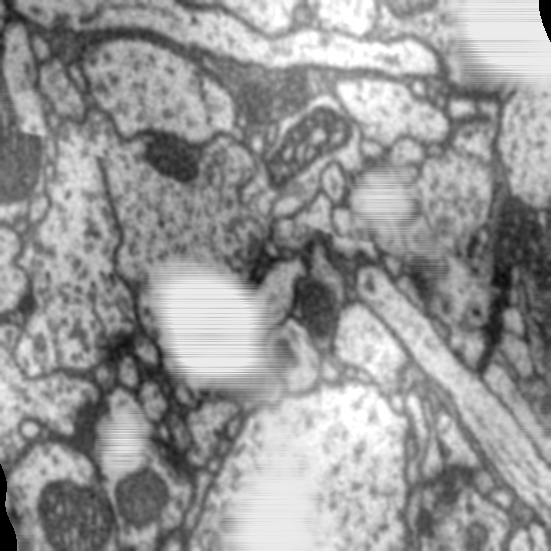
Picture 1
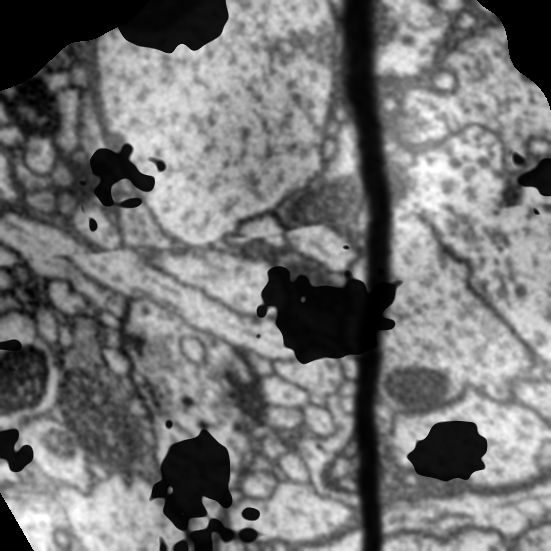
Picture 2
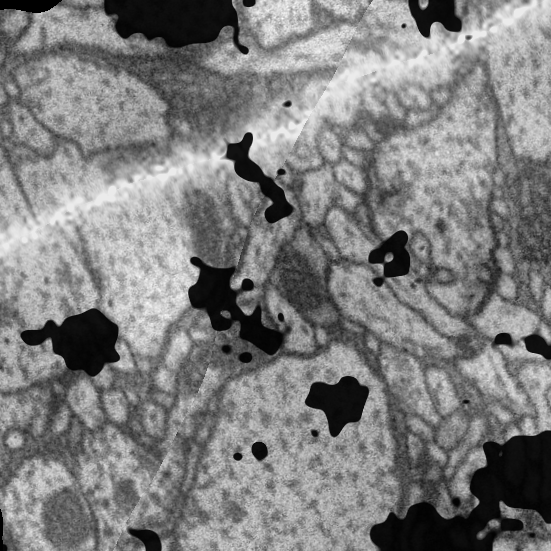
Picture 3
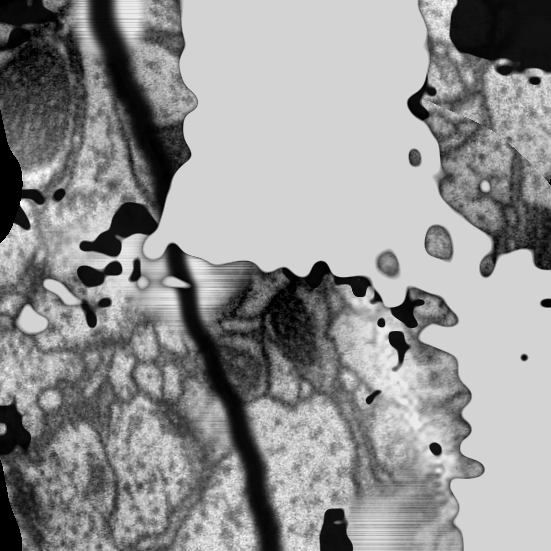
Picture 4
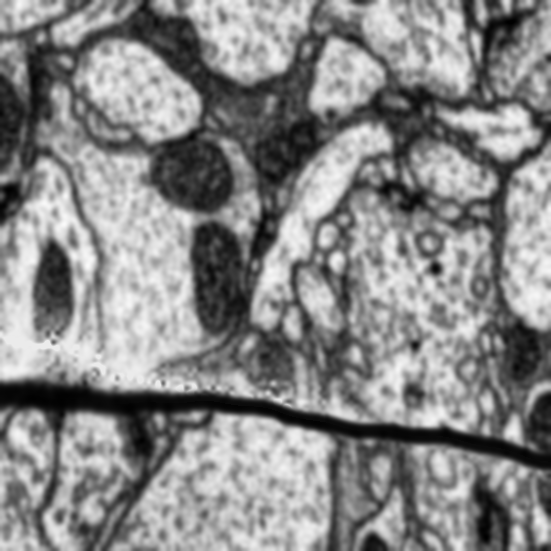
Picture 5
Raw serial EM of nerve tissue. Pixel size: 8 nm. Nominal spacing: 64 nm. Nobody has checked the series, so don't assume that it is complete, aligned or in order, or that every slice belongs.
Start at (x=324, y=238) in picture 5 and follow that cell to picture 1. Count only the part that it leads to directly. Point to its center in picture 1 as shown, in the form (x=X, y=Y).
(x=333, y=183)

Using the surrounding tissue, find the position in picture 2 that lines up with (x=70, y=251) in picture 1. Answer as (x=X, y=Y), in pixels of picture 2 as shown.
(x=524, y=254)

